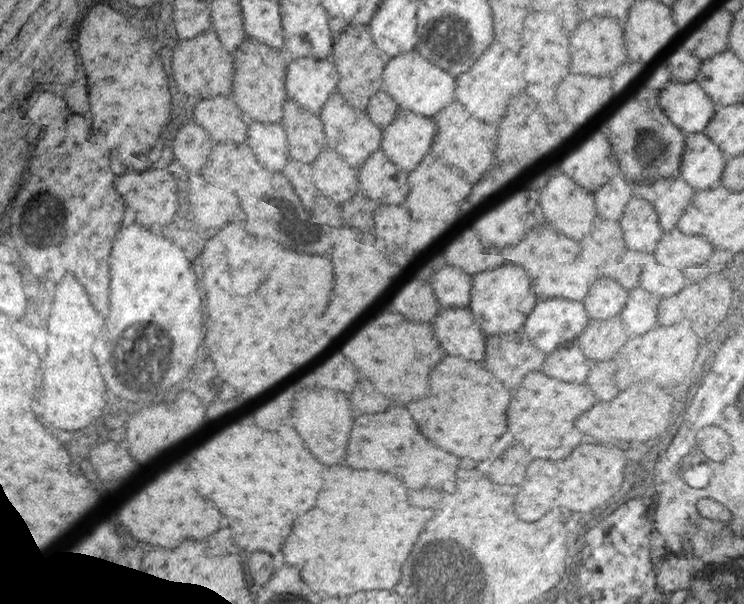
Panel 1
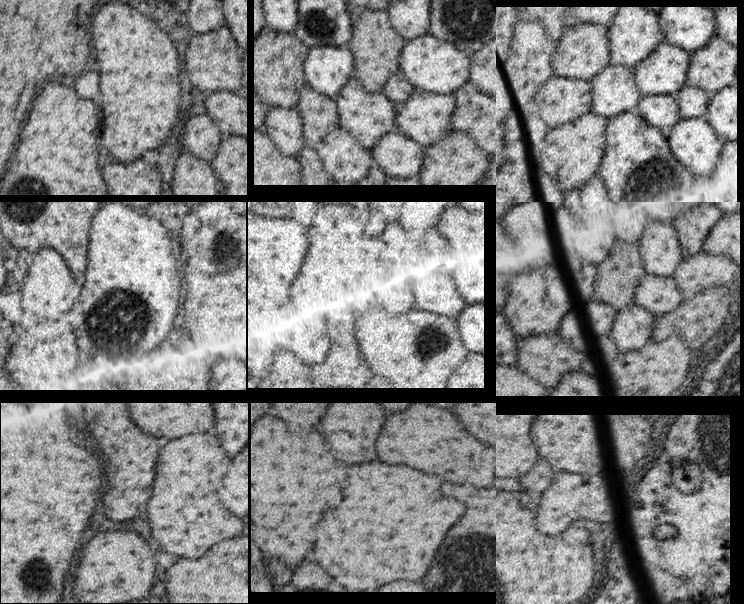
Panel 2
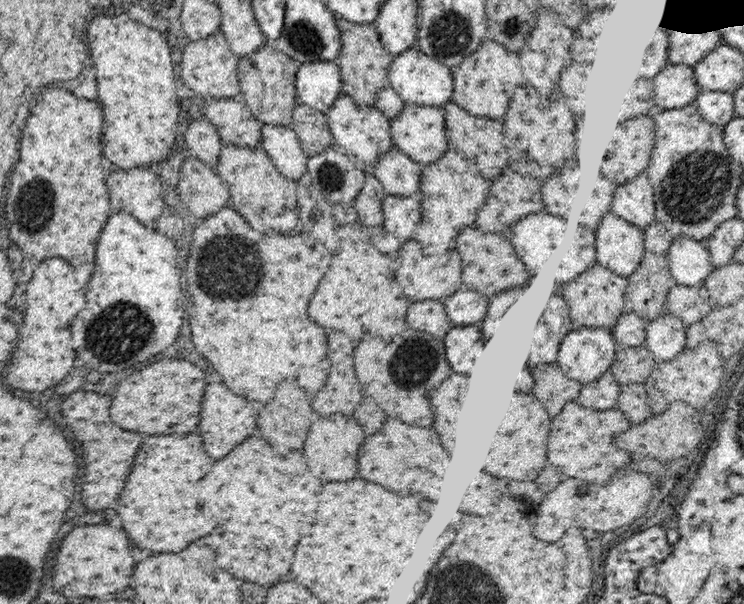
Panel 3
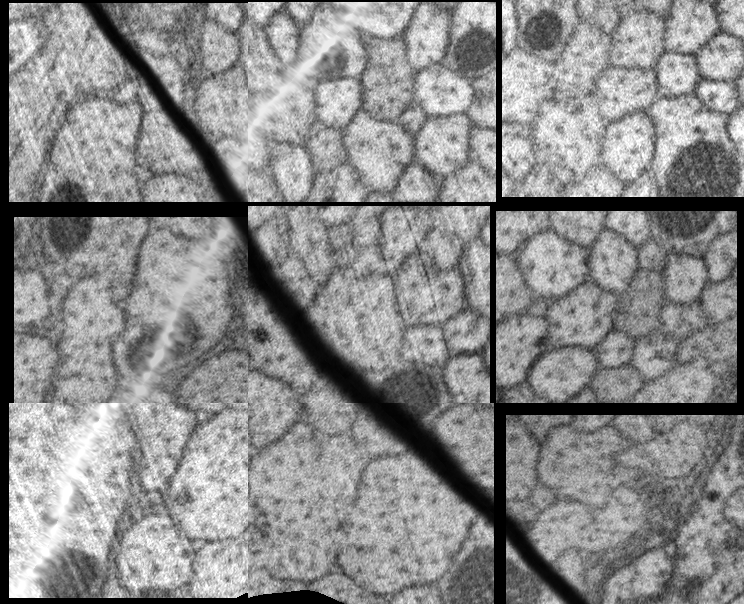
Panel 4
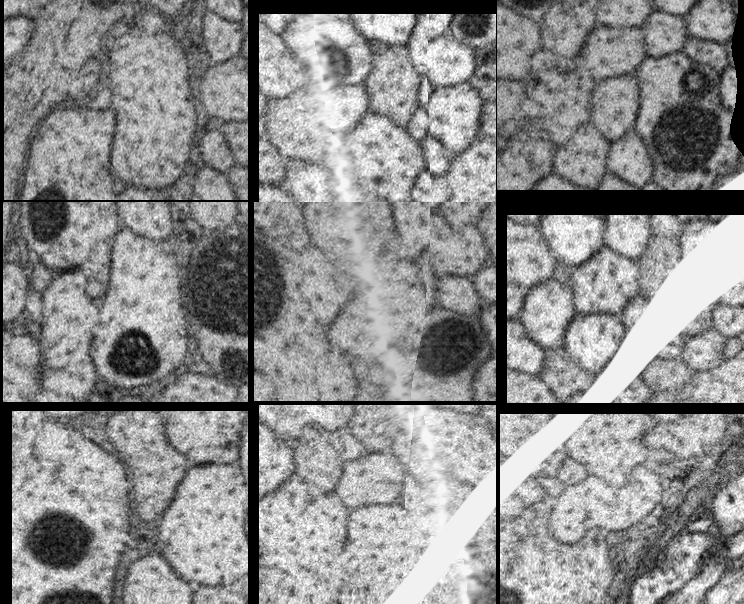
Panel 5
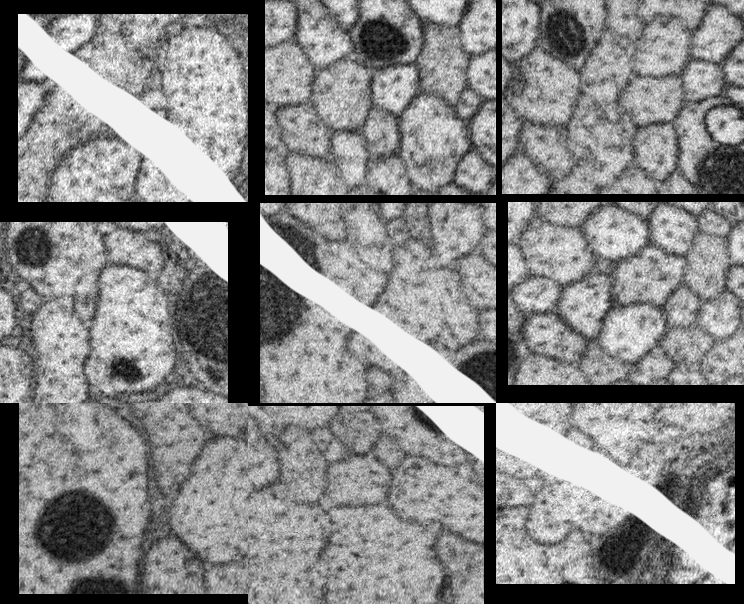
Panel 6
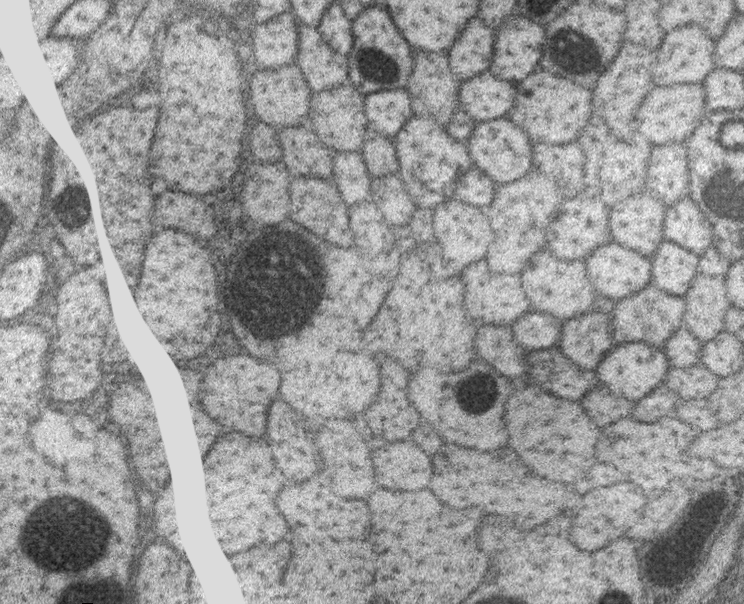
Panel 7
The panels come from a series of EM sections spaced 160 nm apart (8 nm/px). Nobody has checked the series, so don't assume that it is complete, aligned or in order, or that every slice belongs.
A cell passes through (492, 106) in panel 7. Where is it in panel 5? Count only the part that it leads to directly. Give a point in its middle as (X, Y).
(445, 62)

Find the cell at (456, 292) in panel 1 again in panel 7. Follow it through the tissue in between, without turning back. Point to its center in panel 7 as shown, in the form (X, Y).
(536, 331)

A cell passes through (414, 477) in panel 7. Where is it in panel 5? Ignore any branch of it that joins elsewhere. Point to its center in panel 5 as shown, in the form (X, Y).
(376, 479)

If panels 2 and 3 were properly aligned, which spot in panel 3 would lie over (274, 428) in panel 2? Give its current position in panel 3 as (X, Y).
(247, 441)

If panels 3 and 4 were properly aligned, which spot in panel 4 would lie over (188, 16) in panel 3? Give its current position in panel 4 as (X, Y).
(196, 42)

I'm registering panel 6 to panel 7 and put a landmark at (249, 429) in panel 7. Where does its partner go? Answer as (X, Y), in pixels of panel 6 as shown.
(247, 432)

